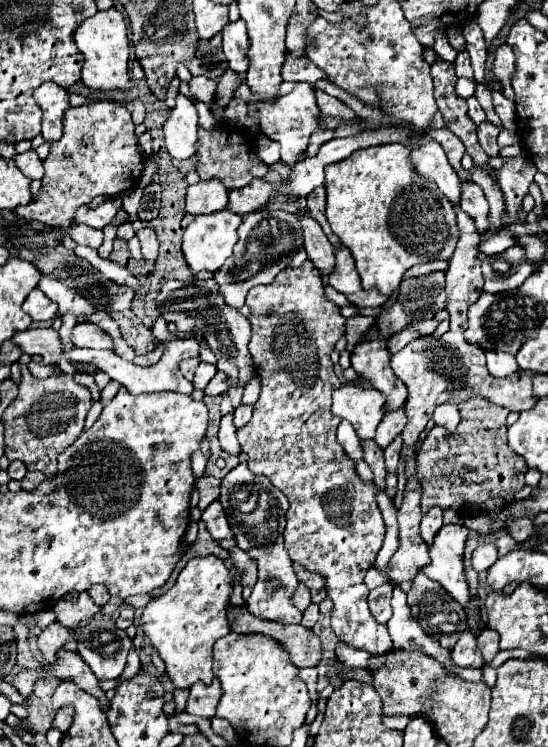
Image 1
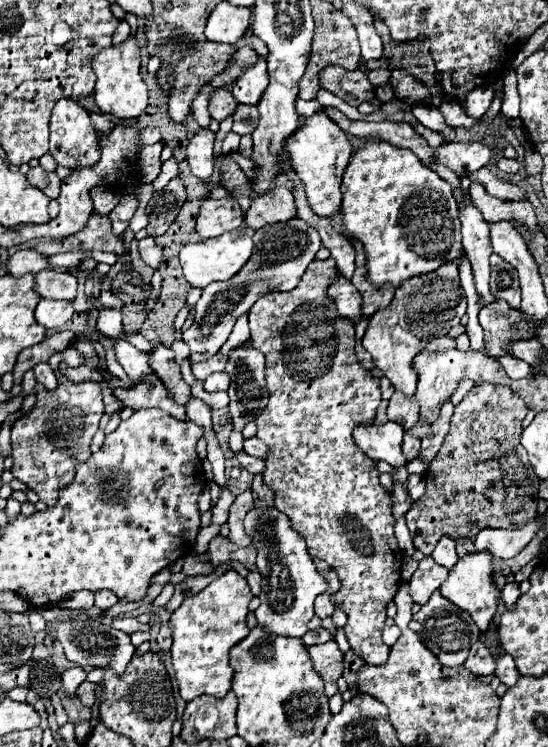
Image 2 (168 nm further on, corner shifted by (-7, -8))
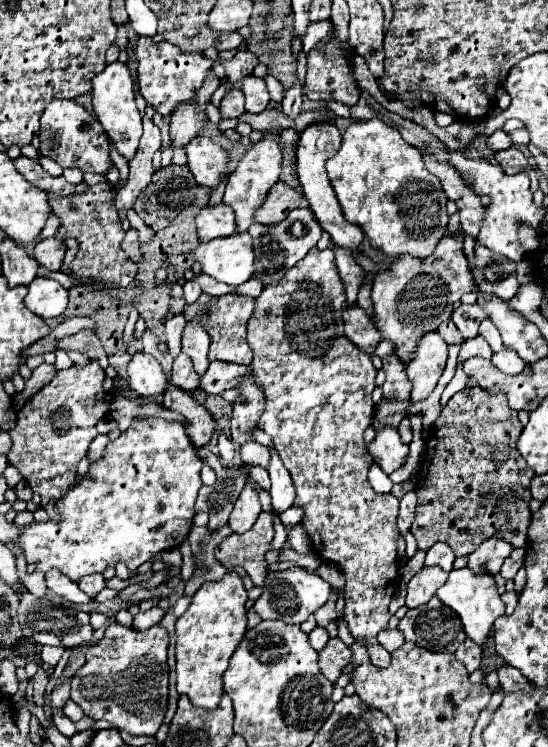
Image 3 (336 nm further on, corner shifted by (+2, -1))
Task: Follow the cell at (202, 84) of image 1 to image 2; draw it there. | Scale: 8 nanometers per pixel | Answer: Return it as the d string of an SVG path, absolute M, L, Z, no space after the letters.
M218 89L216 93L212 93L212 99L210 99L210 115L212 115L212 119L224 121L226 117L230 117L236 111L236 107L238 107L238 103L236 103L236 99L234 99L234 95L230 91Z

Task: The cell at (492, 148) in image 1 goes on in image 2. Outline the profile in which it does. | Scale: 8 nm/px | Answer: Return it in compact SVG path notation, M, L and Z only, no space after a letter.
M502 157L502 159L498 159L498 169L500 171L504 171L504 173L518 173L518 169L522 167L522 163L518 161L518 159L506 159L506 157Z

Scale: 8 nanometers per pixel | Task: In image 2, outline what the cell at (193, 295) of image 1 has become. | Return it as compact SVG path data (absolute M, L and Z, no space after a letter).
M236 347L230 355L230 361L226 365L226 373L230 375L230 405L228 405L228 413L232 417L232 425L236 431L242 431L244 425L248 421L254 421L264 407L268 405L268 389L266 389L266 373L264 373L266 365L264 365L264 355L256 349L256 347Z

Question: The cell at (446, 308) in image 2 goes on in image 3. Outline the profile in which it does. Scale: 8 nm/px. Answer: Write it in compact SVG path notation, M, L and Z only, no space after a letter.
M443 236L443 240L439 242L439 246L435 248L435 252L431 256L427 256L425 260L415 260L413 256L403 256L403 260L395 260L383 274L375 276L373 282L373 290L371 290L371 300L373 300L373 314L371 314L371 322L375 324L375 328L379 330L381 338L391 340L395 344L393 354L407 366L413 358L415 358L415 350L417 350L417 342L425 332L437 330L439 324L447 322L451 318L453 312L453 304L465 294L473 290L473 278L469 272L469 264L467 258L463 258L463 236Z

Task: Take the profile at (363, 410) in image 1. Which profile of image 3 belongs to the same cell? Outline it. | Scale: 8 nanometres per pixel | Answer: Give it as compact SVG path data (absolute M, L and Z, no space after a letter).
M393 426L379 428L373 442L369 442L367 450L373 456L373 460L387 474L397 470L403 464L403 458L407 456L407 452L409 452L407 444L401 442L401 438L397 434L397 428L393 428Z

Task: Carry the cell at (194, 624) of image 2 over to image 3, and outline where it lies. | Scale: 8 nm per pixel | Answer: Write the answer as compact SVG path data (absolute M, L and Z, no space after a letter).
M229 572L223 580L203 584L193 596L191 604L175 624L175 672L177 672L177 692L189 696L191 704L197 708L217 708L223 694L223 672L227 662L235 652L239 640L247 630L245 618L247 590L237 572Z

